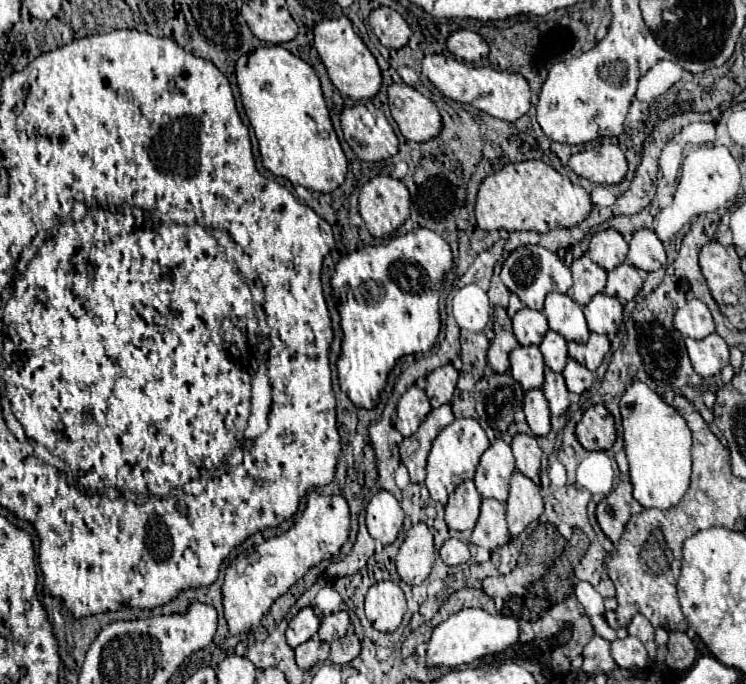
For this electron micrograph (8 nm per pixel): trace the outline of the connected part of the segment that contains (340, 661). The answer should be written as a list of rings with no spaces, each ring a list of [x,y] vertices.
[[[349,627],[345,637],[341,637],[341,639],[337,639],[337,641],[331,643],[329,661],[337,663],[337,665],[347,665],[347,663],[351,663],[359,655],[359,651],[361,651],[361,643],[355,637],[353,627]]]

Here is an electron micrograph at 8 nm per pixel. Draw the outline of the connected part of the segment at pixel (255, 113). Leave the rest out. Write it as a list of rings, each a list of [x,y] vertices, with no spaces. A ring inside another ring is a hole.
[[[267,45],[267,47],[257,47],[251,55],[241,57],[237,61],[235,73],[245,113],[259,141],[259,151],[265,169],[269,169],[277,177],[289,179],[293,185],[303,185],[305,189],[319,193],[331,193],[339,185],[343,185],[347,177],[347,159],[333,129],[329,109],[323,99],[321,83],[313,67],[303,59],[295,57],[293,53],[289,53],[287,49],[283,49],[281,45]]]

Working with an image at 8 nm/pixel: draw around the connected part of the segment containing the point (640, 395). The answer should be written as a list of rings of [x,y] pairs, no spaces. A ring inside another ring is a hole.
[[[635,381],[621,397],[623,441],[631,469],[633,497],[643,507],[669,509],[681,501],[691,477],[691,431],[683,417],[645,383]]]

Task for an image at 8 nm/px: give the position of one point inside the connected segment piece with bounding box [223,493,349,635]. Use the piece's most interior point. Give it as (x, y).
(324, 526)

